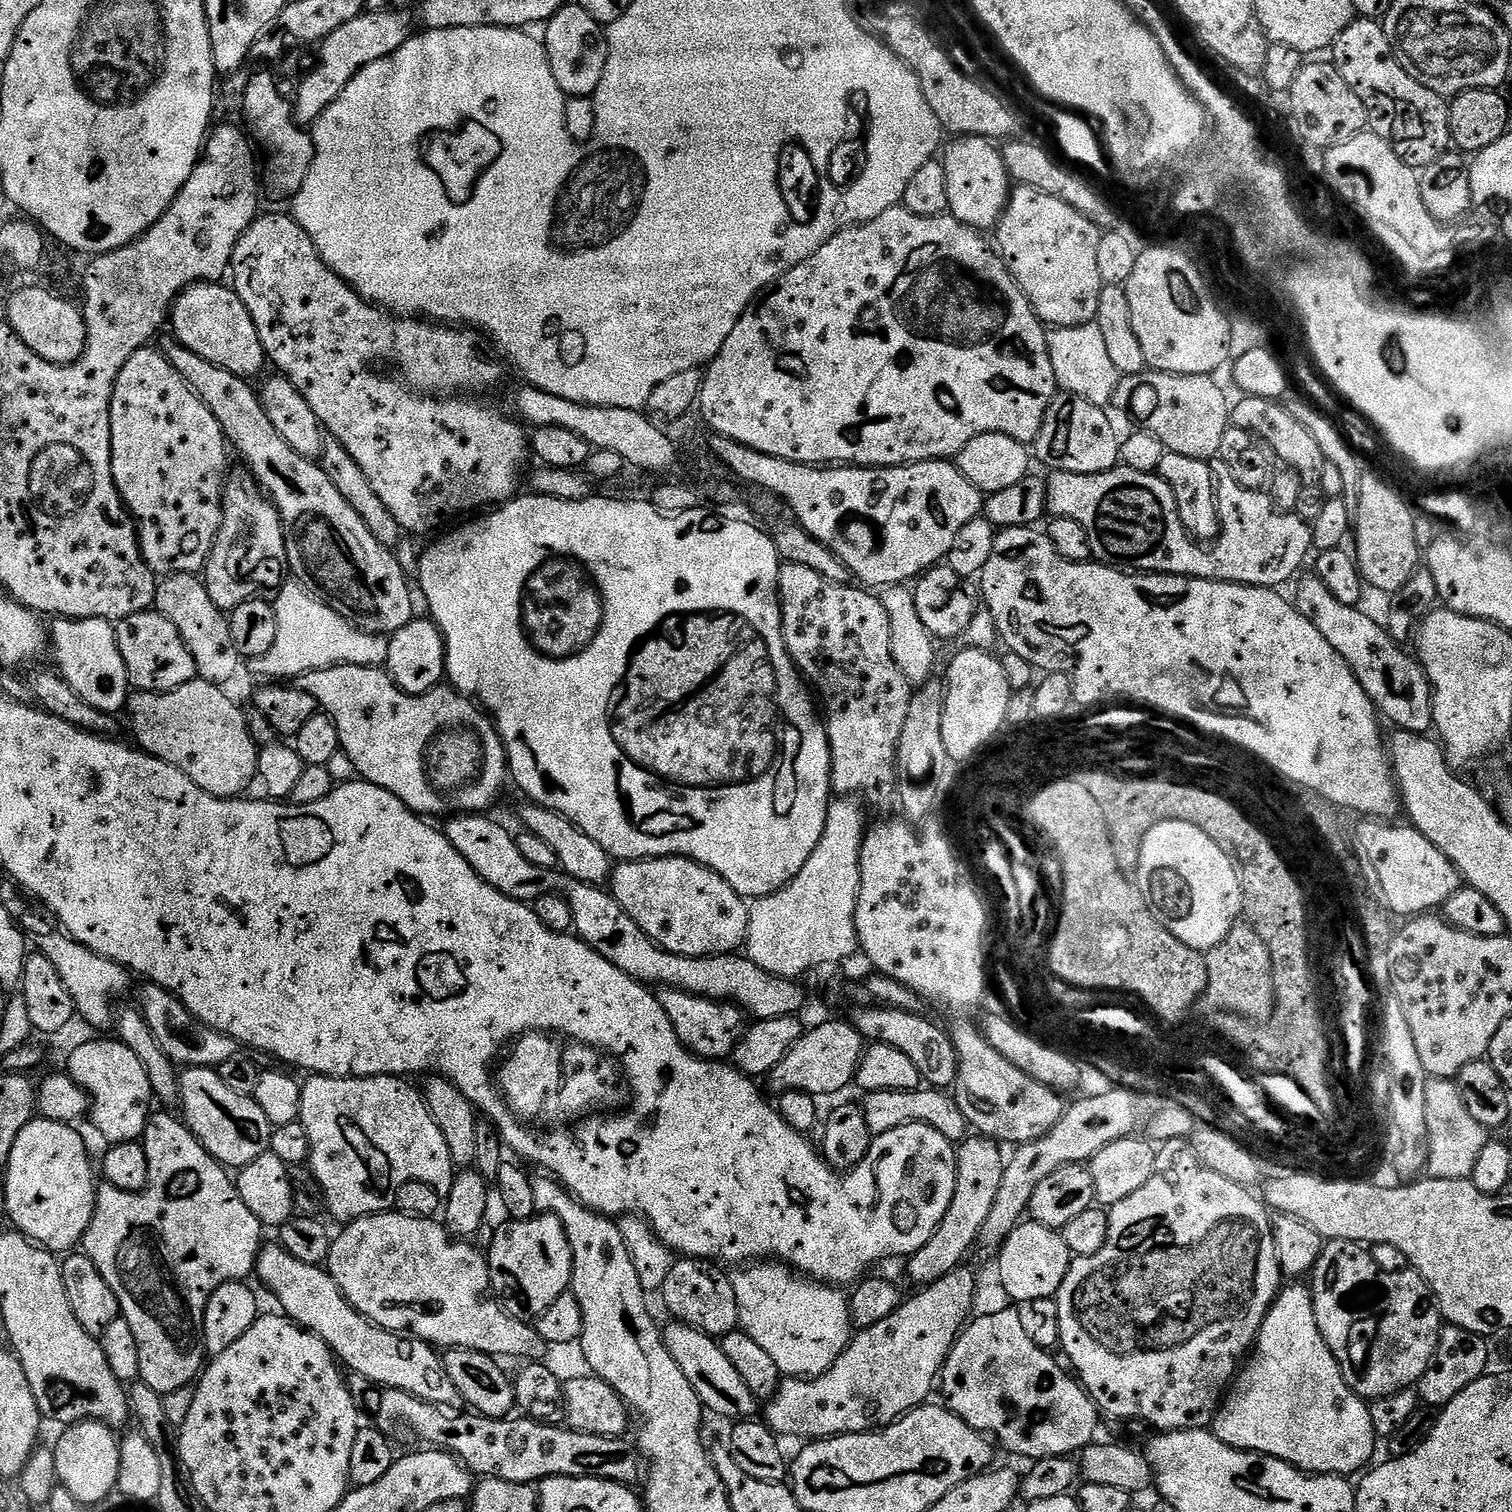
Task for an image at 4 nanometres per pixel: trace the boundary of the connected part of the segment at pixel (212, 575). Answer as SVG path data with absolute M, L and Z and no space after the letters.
M247 470L229 471L224 482L222 522L202 579L208 587L214 606L231 610L247 600L258 600L275 594L286 583L286 542L280 514L260 489L260 483Z

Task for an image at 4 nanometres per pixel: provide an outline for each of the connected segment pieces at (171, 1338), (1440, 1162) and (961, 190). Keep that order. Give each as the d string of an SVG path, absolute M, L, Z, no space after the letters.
M160 1110L164 1112L153 1111L148 1117L148 1122L144 1128L142 1143L146 1150L146 1162L148 1163L148 1185L141 1192L127 1192L126 1190L118 1190L110 1183L104 1182L97 1187L96 1190L96 1209L92 1215L90 1226L86 1230L82 1241L83 1255L90 1257L94 1262L94 1266L98 1266L98 1270L102 1274L102 1278L106 1278L106 1282L110 1282L110 1290L114 1290L120 1303L120 1314L122 1319L130 1322L130 1331L134 1333L134 1338L138 1341L138 1366L140 1367L140 1380L150 1386L150 1390L160 1393L165 1397L174 1390L187 1388L199 1377L202 1369L206 1364L206 1353L204 1351L204 1342L202 1339L202 1329L204 1326L204 1311L206 1310L206 1302L210 1298L210 1294L214 1294L214 1290L218 1290L218 1286L229 1284L235 1280L244 1282L251 1277L256 1270L256 1259L262 1247L263 1238L266 1235L265 1229L262 1227L258 1218L254 1218L254 1214L250 1214L246 1202L242 1202L242 1198L238 1194L233 1177L230 1175L229 1169L216 1161L216 1159L206 1151L198 1142L198 1138L193 1134L191 1128L184 1123L183 1119L171 1116L171 1111Z
M1435 1078L1429 1079L1426 1086L1426 1126L1428 1127L1428 1167L1426 1169L1427 1175L1432 1178L1452 1178L1457 1175L1456 1160L1465 1160L1471 1162L1478 1158L1478 1154L1482 1154L1482 1146L1486 1146L1490 1139L1489 1129L1483 1128L1474 1117L1471 1116L1470 1110L1466 1110L1466 1102L1462 1102L1460 1092L1457 1090L1455 1083L1452 1080L1438 1080Z
M962 136L951 142L953 144L949 148L947 145L942 152L942 163L946 170L948 212L971 228L995 229L1010 195L1010 177L1001 149L983 136Z

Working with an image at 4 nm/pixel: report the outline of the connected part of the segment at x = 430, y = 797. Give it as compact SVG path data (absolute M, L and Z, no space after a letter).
M342 664L334 668L319 668L313 672L303 672L301 676L295 677L294 684L306 694L310 694L310 698L314 698L322 709L323 715L328 716L334 722L340 739L340 752L348 756L350 762L354 762L357 777L367 780L374 786L382 786L382 790L390 790L390 794L394 794L394 798L401 800L411 812L415 812L421 818L433 818L432 816L447 818L453 814L487 813L488 807L499 798L500 791L504 788L504 779L506 781L509 779L508 756L504 752L504 743L500 740L492 717L484 711L479 703L473 702L464 693L457 692L451 686L437 686L421 696L408 696L392 681L392 677L383 667L366 664Z

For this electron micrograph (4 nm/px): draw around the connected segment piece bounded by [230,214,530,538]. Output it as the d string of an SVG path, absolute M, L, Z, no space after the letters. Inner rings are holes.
M261 214L240 235L232 255L230 284L246 310L250 310L250 318L254 318L271 367L273 364L273 369L306 398L321 428L354 458L405 533L419 538L435 528L443 529L447 520L463 512L499 506L517 495L524 463L530 460L530 436L525 425L480 400L456 396L458 392L492 388L500 380L499 366L480 356L485 341L479 331L405 318L363 300L337 272L330 270L306 230L288 214ZM384 363L396 369L379 372L376 367Z

